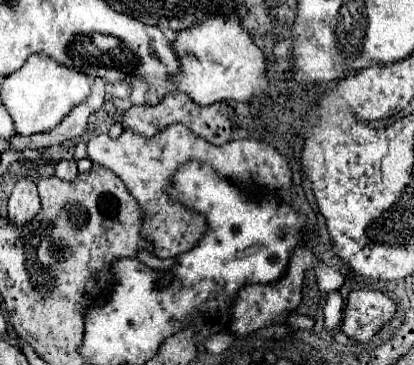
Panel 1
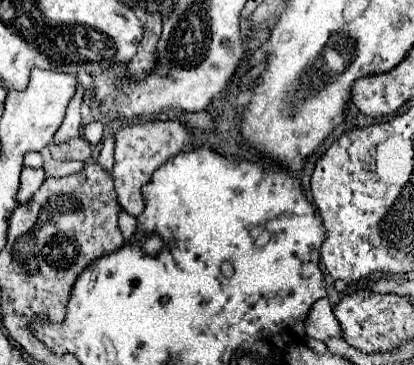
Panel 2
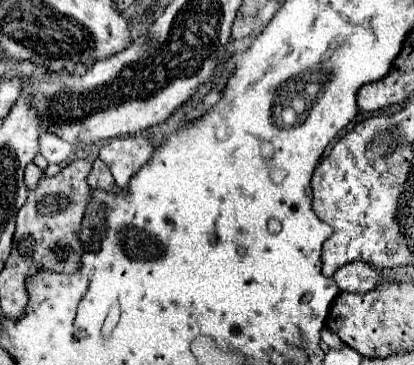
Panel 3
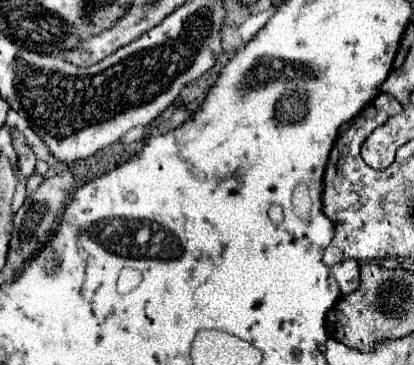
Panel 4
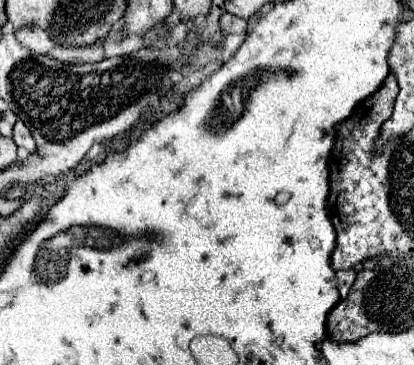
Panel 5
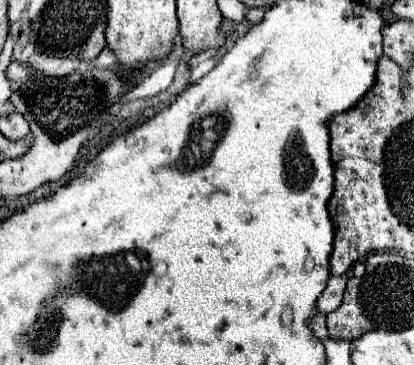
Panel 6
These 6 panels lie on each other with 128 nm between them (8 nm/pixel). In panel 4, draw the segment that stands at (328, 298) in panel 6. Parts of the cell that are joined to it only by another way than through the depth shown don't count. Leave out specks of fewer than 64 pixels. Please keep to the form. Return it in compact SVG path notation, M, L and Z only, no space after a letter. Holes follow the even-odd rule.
M346 260L346 262L340 262L336 266L330 268L330 272L334 274L334 278L338 280L340 288L342 288L342 294L350 294L354 292L354 288L360 284L360 270L358 270L358 262L356 260Z

